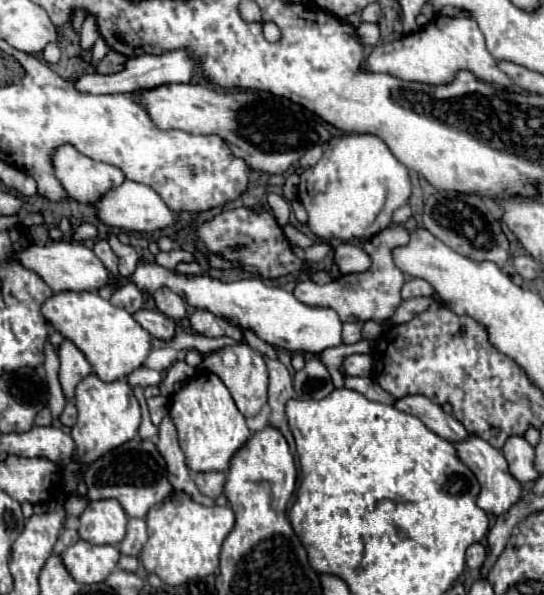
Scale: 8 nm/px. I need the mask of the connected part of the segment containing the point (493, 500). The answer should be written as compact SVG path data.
M468 436L464 440L458 440L458 442L452 442L452 446L456 448L456 454L458 458L474 472L474 476L478 478L480 482L480 496L478 496L478 506L486 512L492 512L496 516L504 514L512 504L516 504L520 500L520 494L522 494L522 486L520 482L516 482L510 472L508 472L508 464L506 464L506 458L502 456L500 450L496 450L494 446L490 446L486 440L478 438L478 436Z

